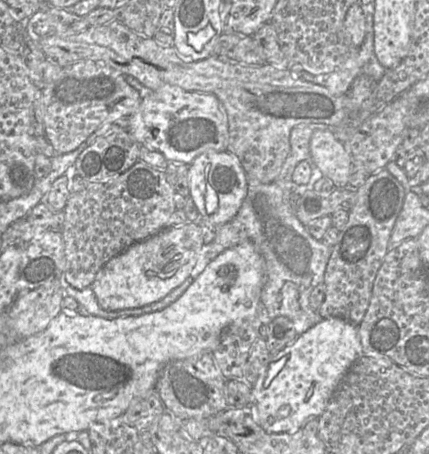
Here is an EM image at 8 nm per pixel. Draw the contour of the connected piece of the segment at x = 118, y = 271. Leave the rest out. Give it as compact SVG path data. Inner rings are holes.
M197 223L170 226L154 236L133 243L111 258L97 272L90 287L98 304L106 311L149 305L164 298L190 276L202 254L203 245Z

